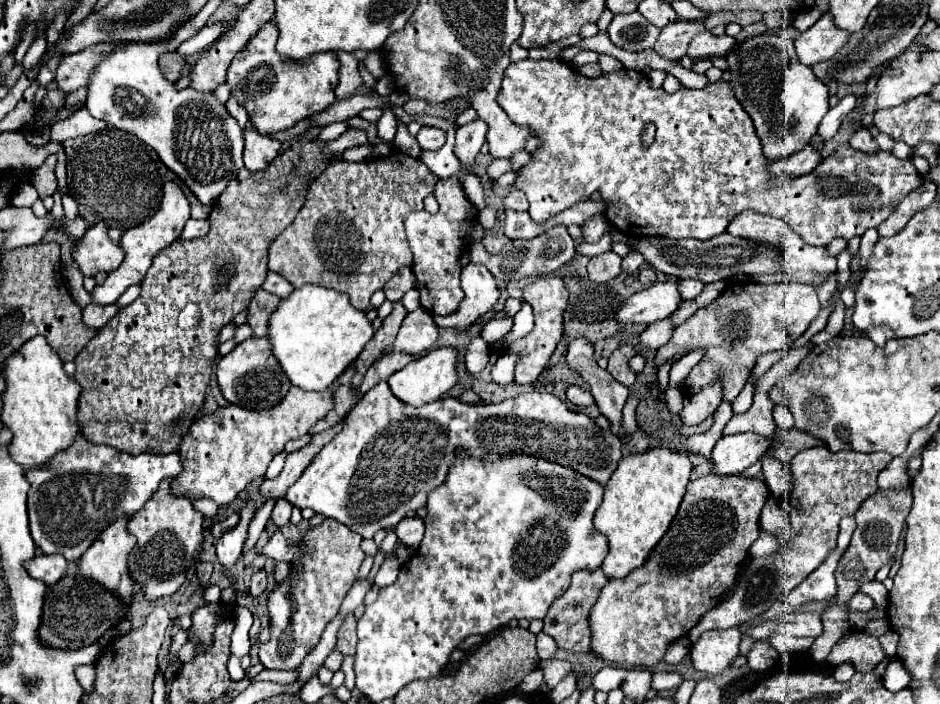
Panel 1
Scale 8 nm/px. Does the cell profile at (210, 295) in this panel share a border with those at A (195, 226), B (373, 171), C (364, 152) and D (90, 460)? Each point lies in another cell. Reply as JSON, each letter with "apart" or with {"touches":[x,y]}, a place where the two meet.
{"A":{"touches":[199,236]},"B":{"touches":[296,215]},"C":{"touches":[354,146]},"D":{"touches":[125,452]}}

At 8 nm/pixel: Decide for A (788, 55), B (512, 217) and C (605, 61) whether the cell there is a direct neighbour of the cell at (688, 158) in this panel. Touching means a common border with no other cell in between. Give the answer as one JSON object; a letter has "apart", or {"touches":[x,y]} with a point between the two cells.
{"A":{"touches":[751,121]},"B":{"touches":[534,221]},"C":{"touches":[613,71]}}

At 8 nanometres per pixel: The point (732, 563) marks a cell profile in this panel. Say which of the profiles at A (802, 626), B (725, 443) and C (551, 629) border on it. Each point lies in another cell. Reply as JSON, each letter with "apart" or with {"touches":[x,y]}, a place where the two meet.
{"A":"apart","B":{"touches":[724,475]},"C":{"touches":[590,613]}}

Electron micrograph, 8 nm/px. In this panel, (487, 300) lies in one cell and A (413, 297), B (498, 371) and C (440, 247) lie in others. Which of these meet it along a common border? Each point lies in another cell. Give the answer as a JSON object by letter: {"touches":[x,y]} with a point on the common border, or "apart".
{"A":"apart","B":"apart","C":{"touches":[462,297]}}

